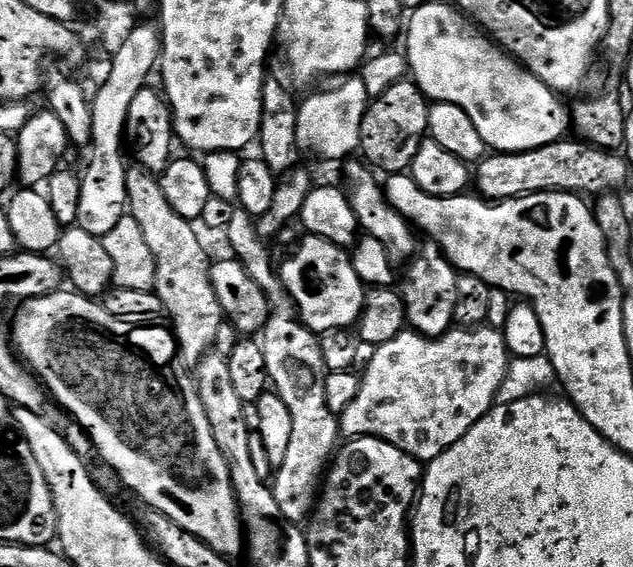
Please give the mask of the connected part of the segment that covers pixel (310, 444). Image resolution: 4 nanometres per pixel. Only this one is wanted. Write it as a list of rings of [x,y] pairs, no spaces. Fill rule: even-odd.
[[[237,208],[235,210],[235,212],[230,214],[227,222],[227,240],[230,248],[233,250],[232,255],[241,261],[241,264],[248,270],[251,278],[255,279],[255,282],[259,284],[259,288],[267,296],[270,317],[261,331],[261,345],[264,350],[264,357],[273,390],[279,394],[283,402],[286,403],[287,410],[291,413],[291,443],[283,464],[274,473],[275,480],[271,482],[273,497],[279,505],[279,510],[282,511],[283,516],[288,521],[301,524],[312,515],[313,509],[316,507],[324,474],[339,444],[341,436],[340,419],[327,406],[324,379],[327,369],[322,357],[321,343],[318,335],[310,331],[298,318],[299,313],[296,304],[286,290],[285,284],[276,270],[275,262],[273,264],[271,260],[266,246],[268,243],[264,240],[264,237],[258,234],[254,217],[247,213],[245,209]]]

